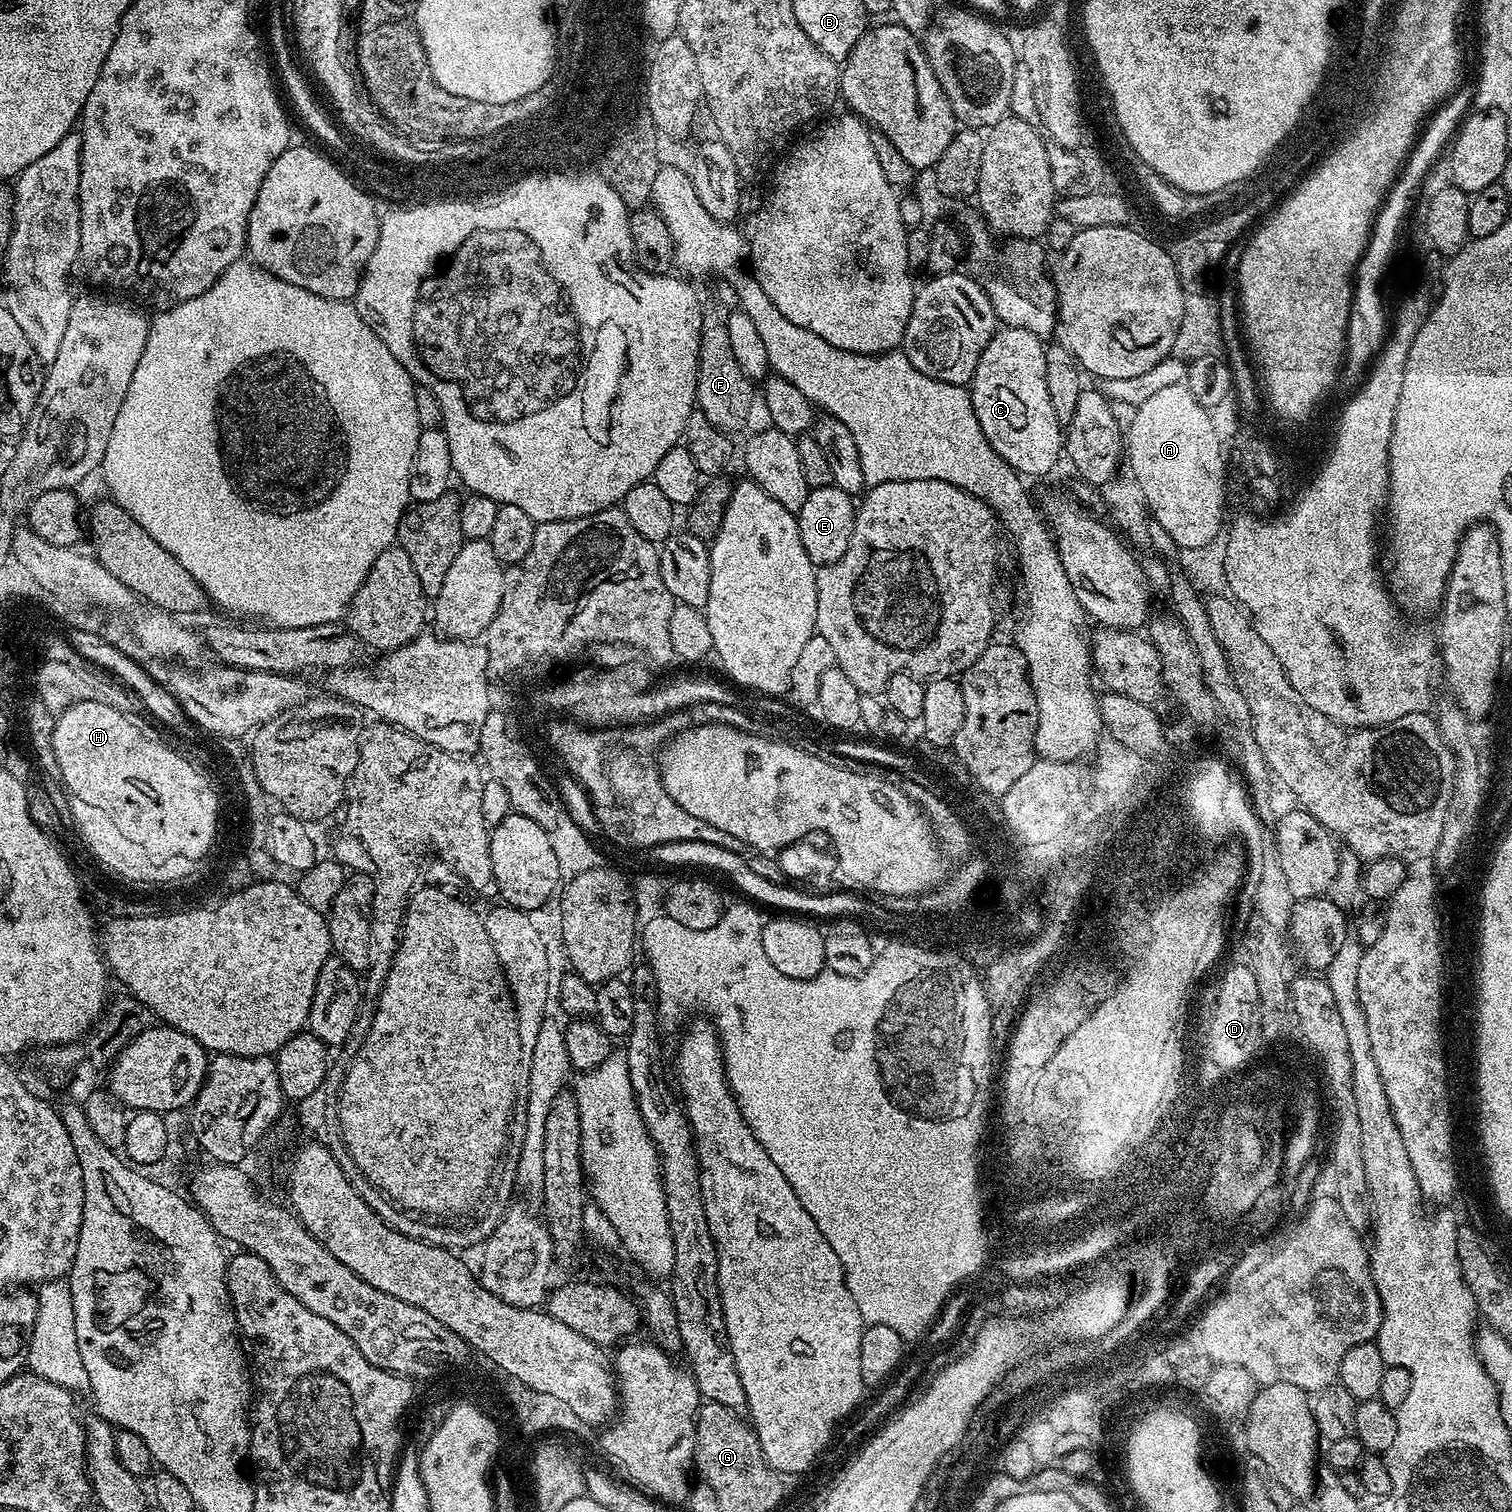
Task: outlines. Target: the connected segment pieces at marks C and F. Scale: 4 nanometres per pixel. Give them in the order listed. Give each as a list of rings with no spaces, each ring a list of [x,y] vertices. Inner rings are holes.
[[[1001,327],[994,332],[992,340],[978,359],[970,383],[972,409],[978,418],[978,426],[982,426],[982,434],[986,434],[986,442],[990,442],[992,449],[1024,478],[1046,475],[1062,460],[1062,445],[1066,440],[1062,426],[1054,414],[1054,406],[1050,403],[1050,389],[1046,386],[1045,347],[1045,341],[1030,334],[1030,330]]]
[[[709,323],[700,332],[698,346],[698,370],[696,371],[696,408],[716,428],[732,434],[747,422],[754,400],[753,381],[740,369],[733,353],[728,330],[723,323]]]

